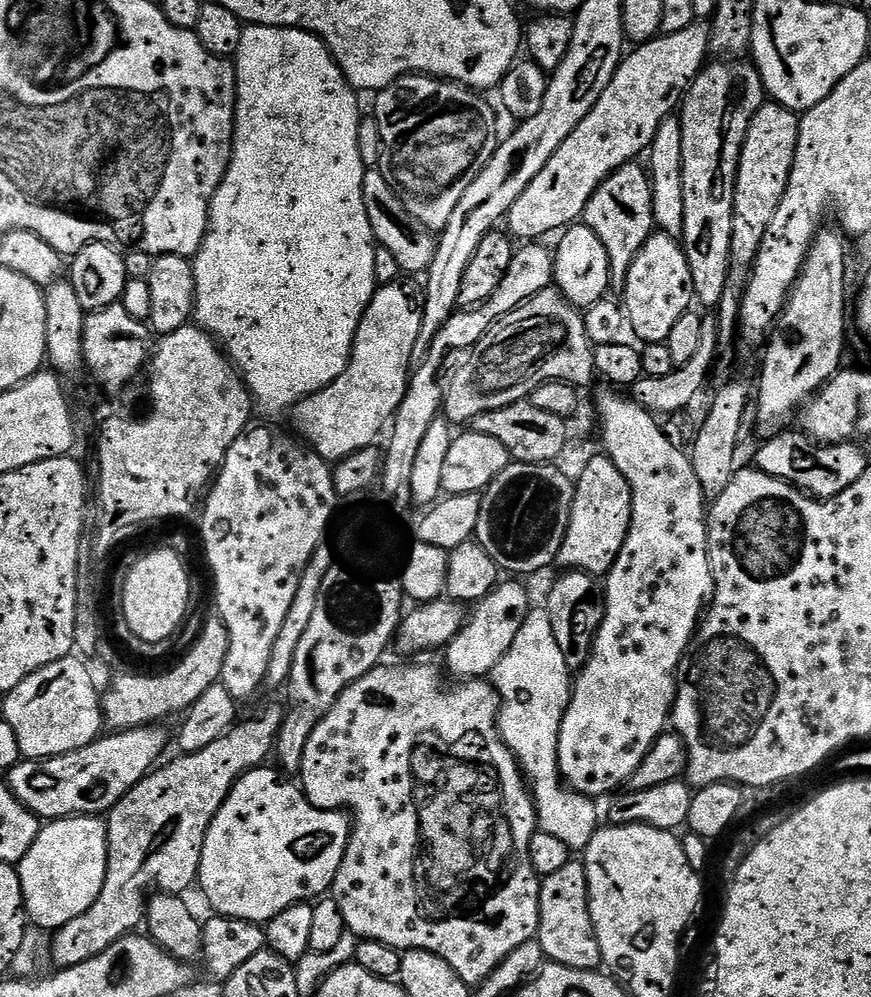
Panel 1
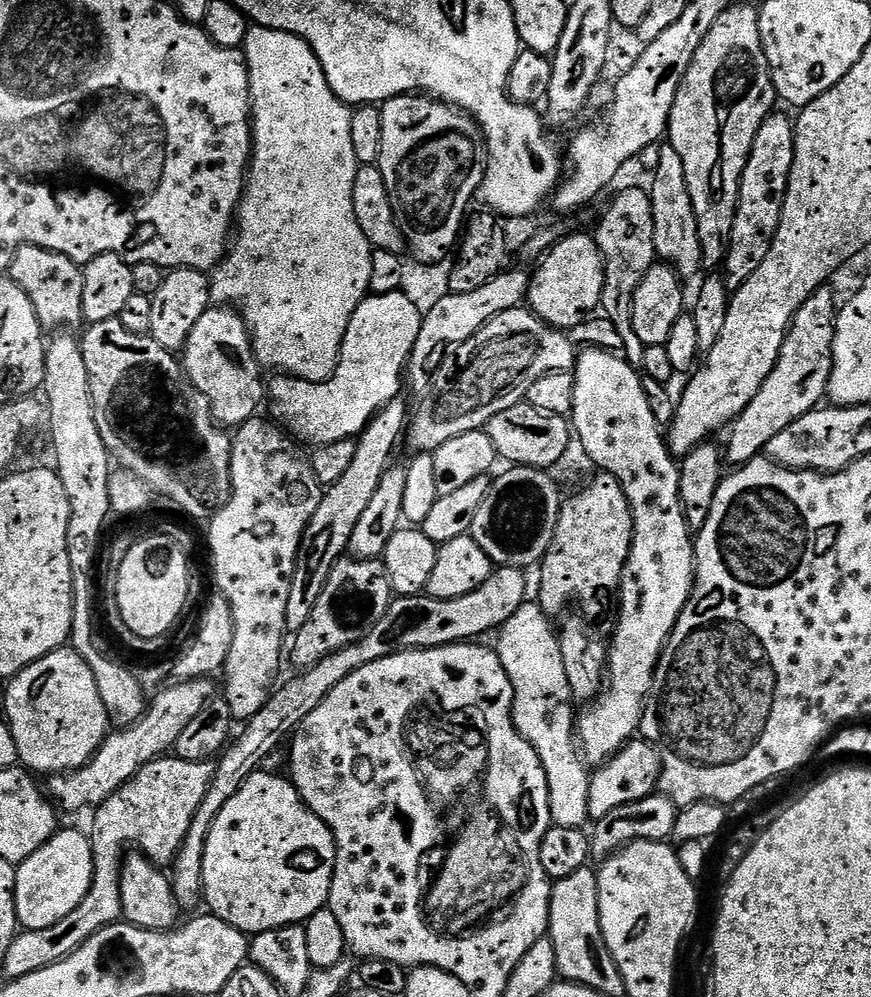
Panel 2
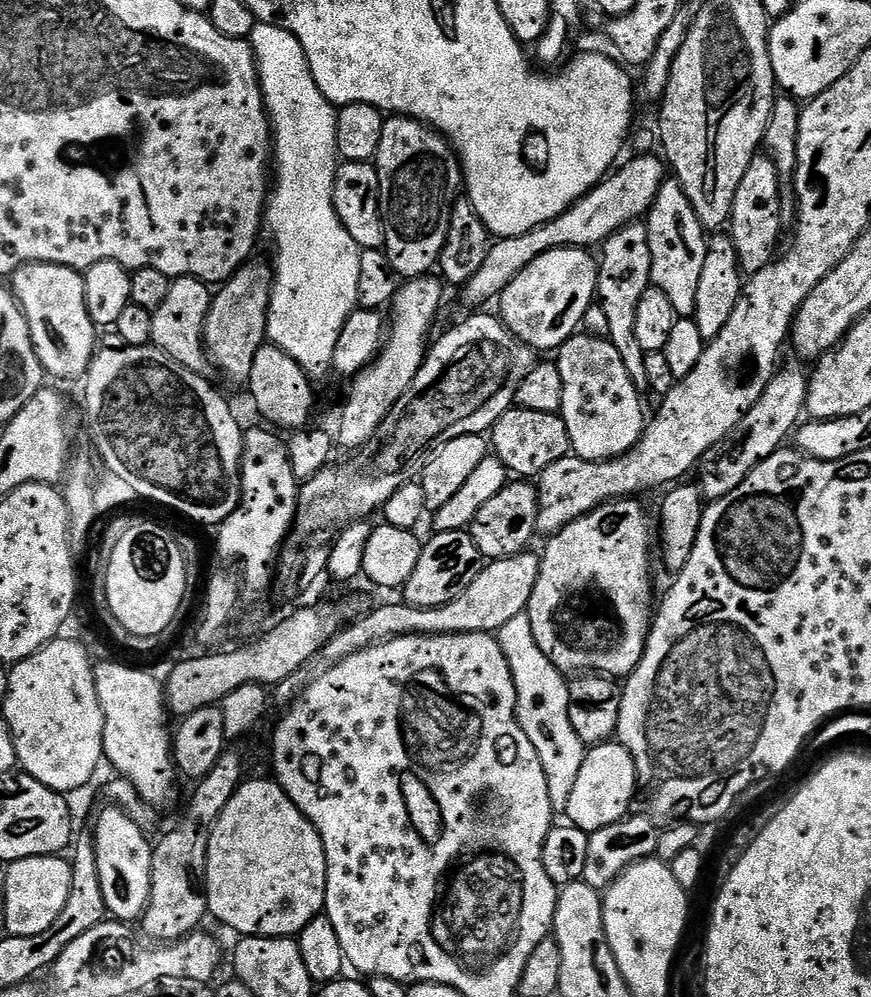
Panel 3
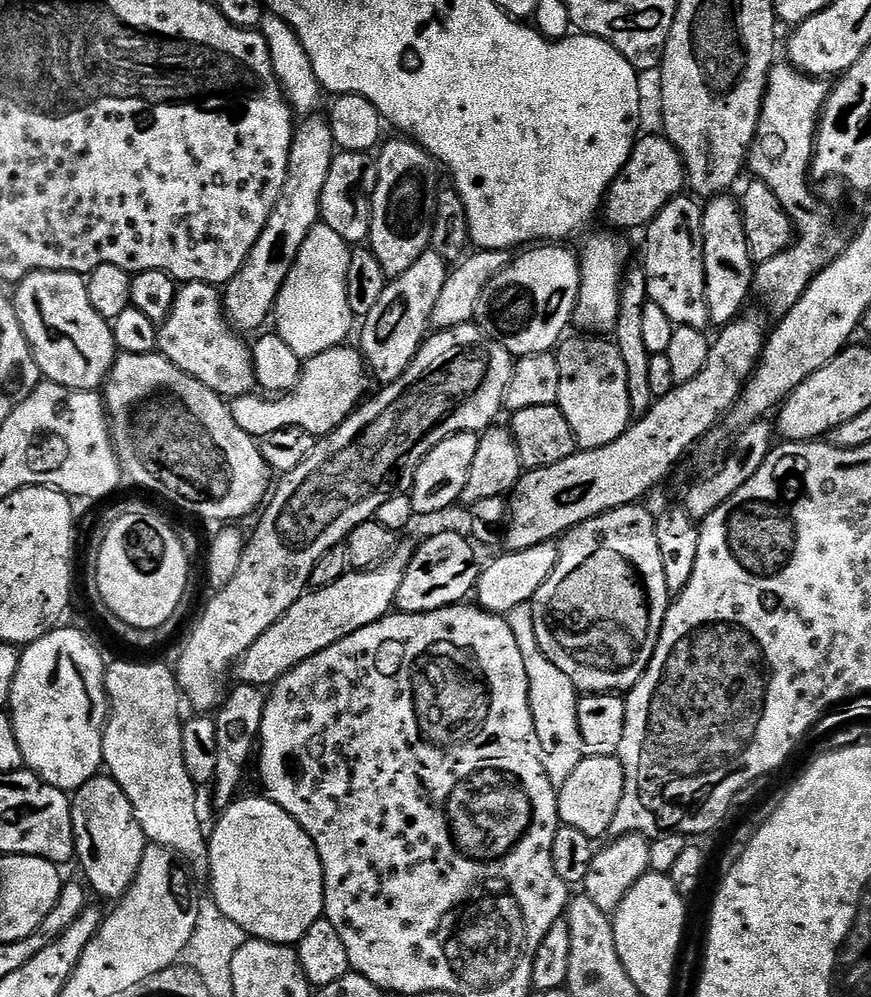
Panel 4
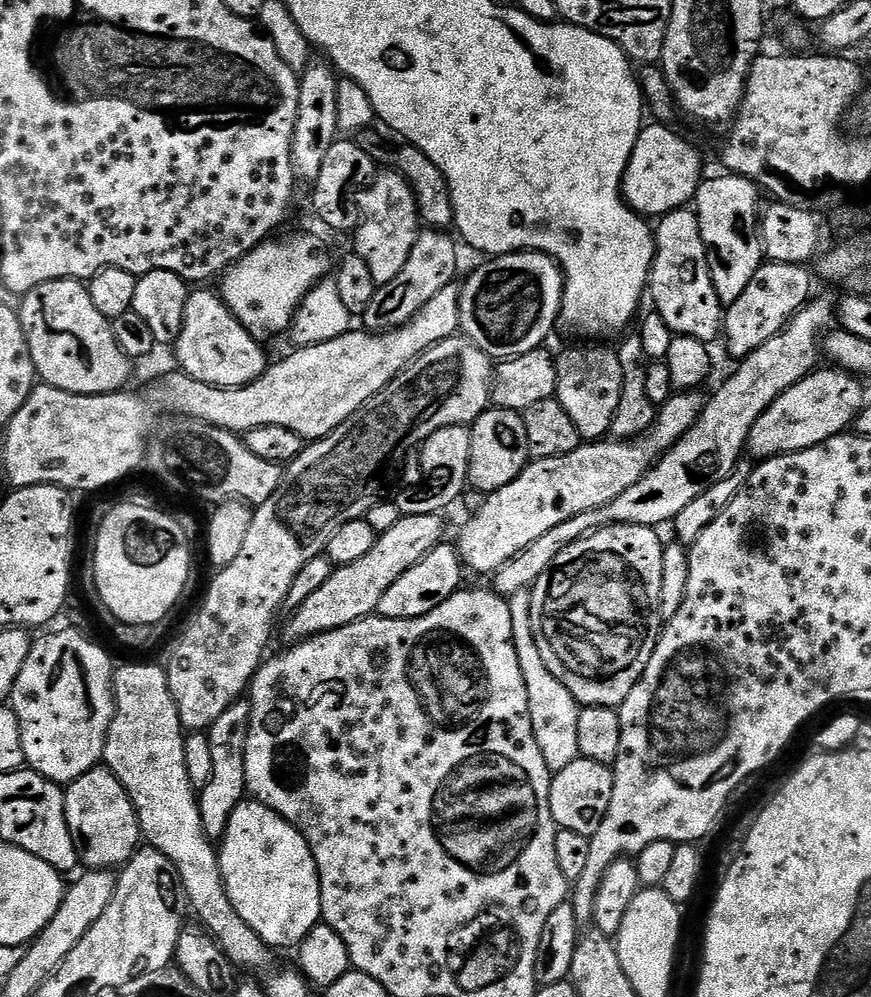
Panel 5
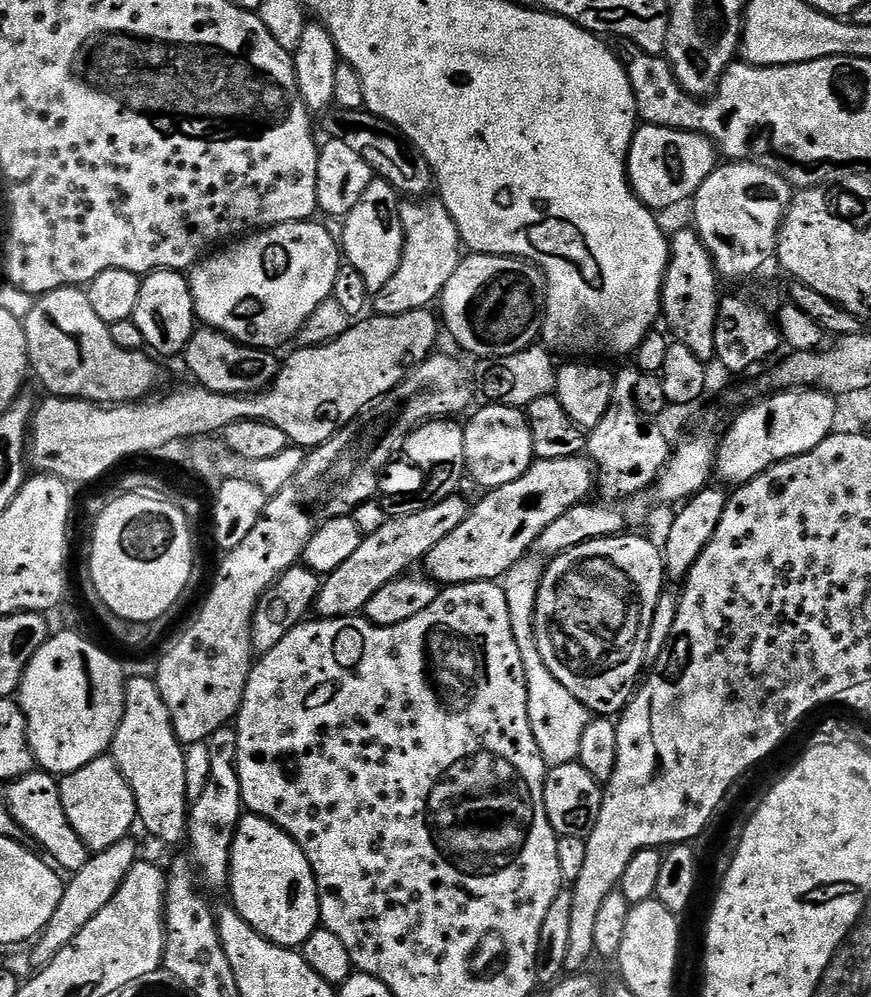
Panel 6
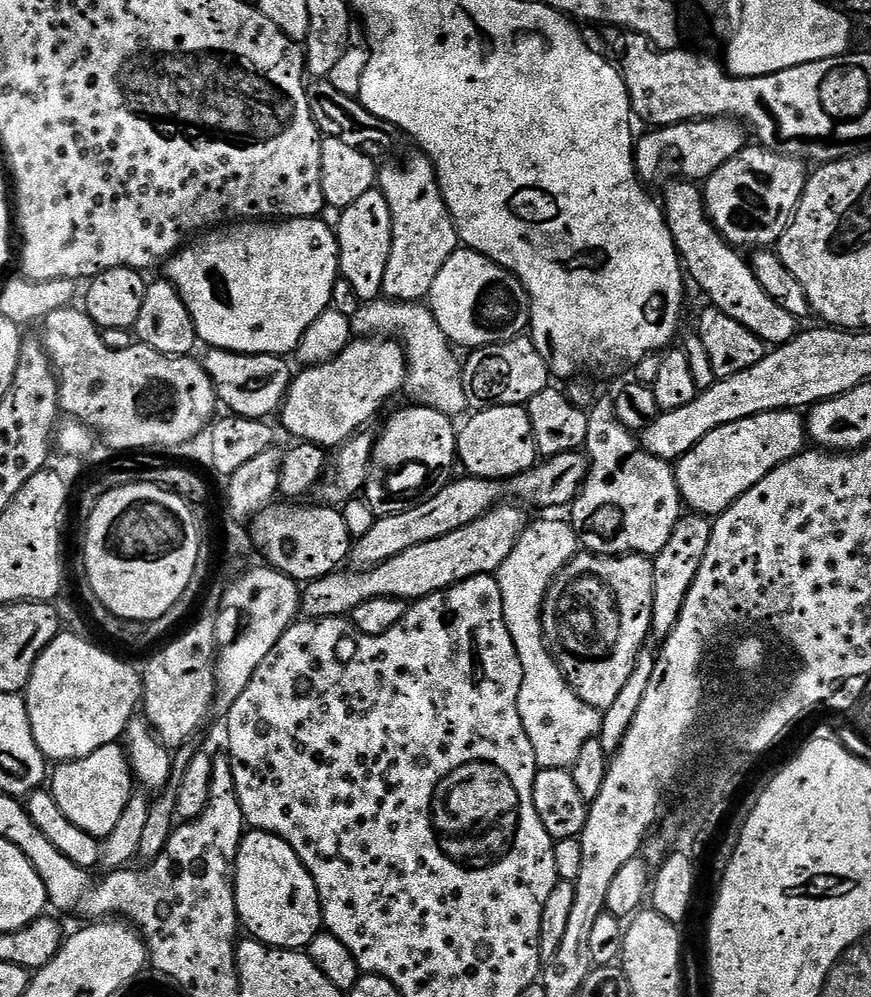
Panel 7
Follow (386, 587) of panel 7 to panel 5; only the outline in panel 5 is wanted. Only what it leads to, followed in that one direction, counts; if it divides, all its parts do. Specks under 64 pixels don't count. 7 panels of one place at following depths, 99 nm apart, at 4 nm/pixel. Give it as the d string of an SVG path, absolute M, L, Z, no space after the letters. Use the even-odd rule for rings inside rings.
M699 391L680 392L673 394L667 402L659 405L656 413L656 422L642 436L635 437L631 442L612 442L616 444L604 444L608 442L584 442L578 450L570 454L562 454L558 458L546 458L545 460L532 460L527 468L522 470L514 482L502 486L502 490L487 493L484 497L482 510L467 517L464 529L460 532L460 562L469 573L488 572L494 574L506 562L510 562L520 552L524 552L542 534L554 530L554 526L562 526L566 518L574 518L586 510L594 510L598 506L606 506L606 502L614 502L625 490L630 490L634 482L638 482L665 452L675 446L676 443L694 426L699 415L702 414L705 405L705 397L700 397Z

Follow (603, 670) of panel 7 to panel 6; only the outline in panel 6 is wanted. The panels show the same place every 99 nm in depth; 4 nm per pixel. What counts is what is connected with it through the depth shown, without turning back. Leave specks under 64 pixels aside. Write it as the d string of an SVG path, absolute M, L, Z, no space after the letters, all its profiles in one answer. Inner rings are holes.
M621 534L619 536L603 536L600 540L587 540L584 544L574 546L570 550L560 553L559 556L551 557L550 563L544 569L544 577L538 590L538 602L536 603L536 641L538 642L538 654L542 662L546 662L546 670L586 706L589 713L600 718L612 718L623 713L628 707L645 671L646 665L646 642L650 638L650 622L654 622L654 610L660 601L661 592L666 588L666 573L664 571L664 553L659 547L656 548L644 536L628 536L632 534Z

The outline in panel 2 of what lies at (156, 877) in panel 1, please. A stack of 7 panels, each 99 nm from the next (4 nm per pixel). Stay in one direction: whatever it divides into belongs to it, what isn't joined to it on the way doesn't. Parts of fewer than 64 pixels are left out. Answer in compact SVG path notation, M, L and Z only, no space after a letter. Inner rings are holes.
M169 754L161 759L151 760L149 764L142 766L138 770L138 774L134 774L134 778L130 778L114 794L110 794L110 798L106 798L106 802L96 805L91 813L91 816L93 815L92 832L90 831L94 872L92 885L86 898L82 898L82 902L78 902L78 910L70 910L70 914L66 914L66 918L62 918L62 922L54 922L54 926L46 926L46 930L17 931L14 942L10 942L10 950L6 950L6 958L2 962L3 979L10 981L26 978L26 974L34 974L34 970L42 970L46 966L66 958L71 952L78 950L78 946L82 946L94 934L98 934L98 930L117 923L122 916L120 867L124 865L126 850L132 849L147 856L157 866L171 865L190 830L190 822L198 814L198 806L202 806L202 798L206 798L206 790L210 790L210 782L215 773L215 763L206 760L190 762L181 760L175 754Z

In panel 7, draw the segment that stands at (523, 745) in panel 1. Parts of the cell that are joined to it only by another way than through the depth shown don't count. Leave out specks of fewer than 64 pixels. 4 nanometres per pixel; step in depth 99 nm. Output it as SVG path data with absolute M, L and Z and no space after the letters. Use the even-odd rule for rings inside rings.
M533 519L518 538L510 558L494 573L502 590L502 610L510 638L522 662L522 690L518 694L518 714L534 746L540 768L567 768L580 756L588 740L599 733L602 712L592 708L568 685L564 671L548 650L544 638L544 599L556 575L578 555L576 531L567 519Z

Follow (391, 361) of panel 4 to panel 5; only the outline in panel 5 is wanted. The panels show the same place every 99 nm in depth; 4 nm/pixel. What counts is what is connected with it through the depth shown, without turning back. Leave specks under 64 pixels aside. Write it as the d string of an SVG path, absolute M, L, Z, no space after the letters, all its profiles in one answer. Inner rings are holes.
M421 231L414 242L414 250L410 250L406 266L402 266L402 274L398 274L394 282L386 282L377 287L373 300L362 315L363 327L367 331L379 334L400 328L406 322L410 322L414 314L418 314L418 310L422 310L422 306L426 306L426 302L430 302L430 298L434 298L434 294L442 290L442 286L457 279L457 241L452 241L450 237L448 232Z

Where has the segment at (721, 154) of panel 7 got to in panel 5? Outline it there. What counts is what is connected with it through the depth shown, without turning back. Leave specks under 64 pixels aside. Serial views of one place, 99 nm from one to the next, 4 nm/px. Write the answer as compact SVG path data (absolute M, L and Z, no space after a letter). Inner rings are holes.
M652 122L641 128L638 142L634 142L630 162L624 171L624 203L645 218L659 218L675 208L691 205L696 199L696 189L702 183L700 156L695 146L668 127L672 126L664 122Z

